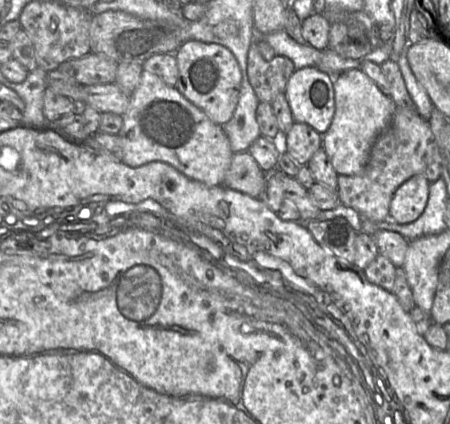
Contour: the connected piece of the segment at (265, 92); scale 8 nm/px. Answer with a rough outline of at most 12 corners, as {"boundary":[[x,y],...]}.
{"boundary":[[255,41],[248,80],[262,103],[284,93],[295,70],[287,57],[270,61]]}

